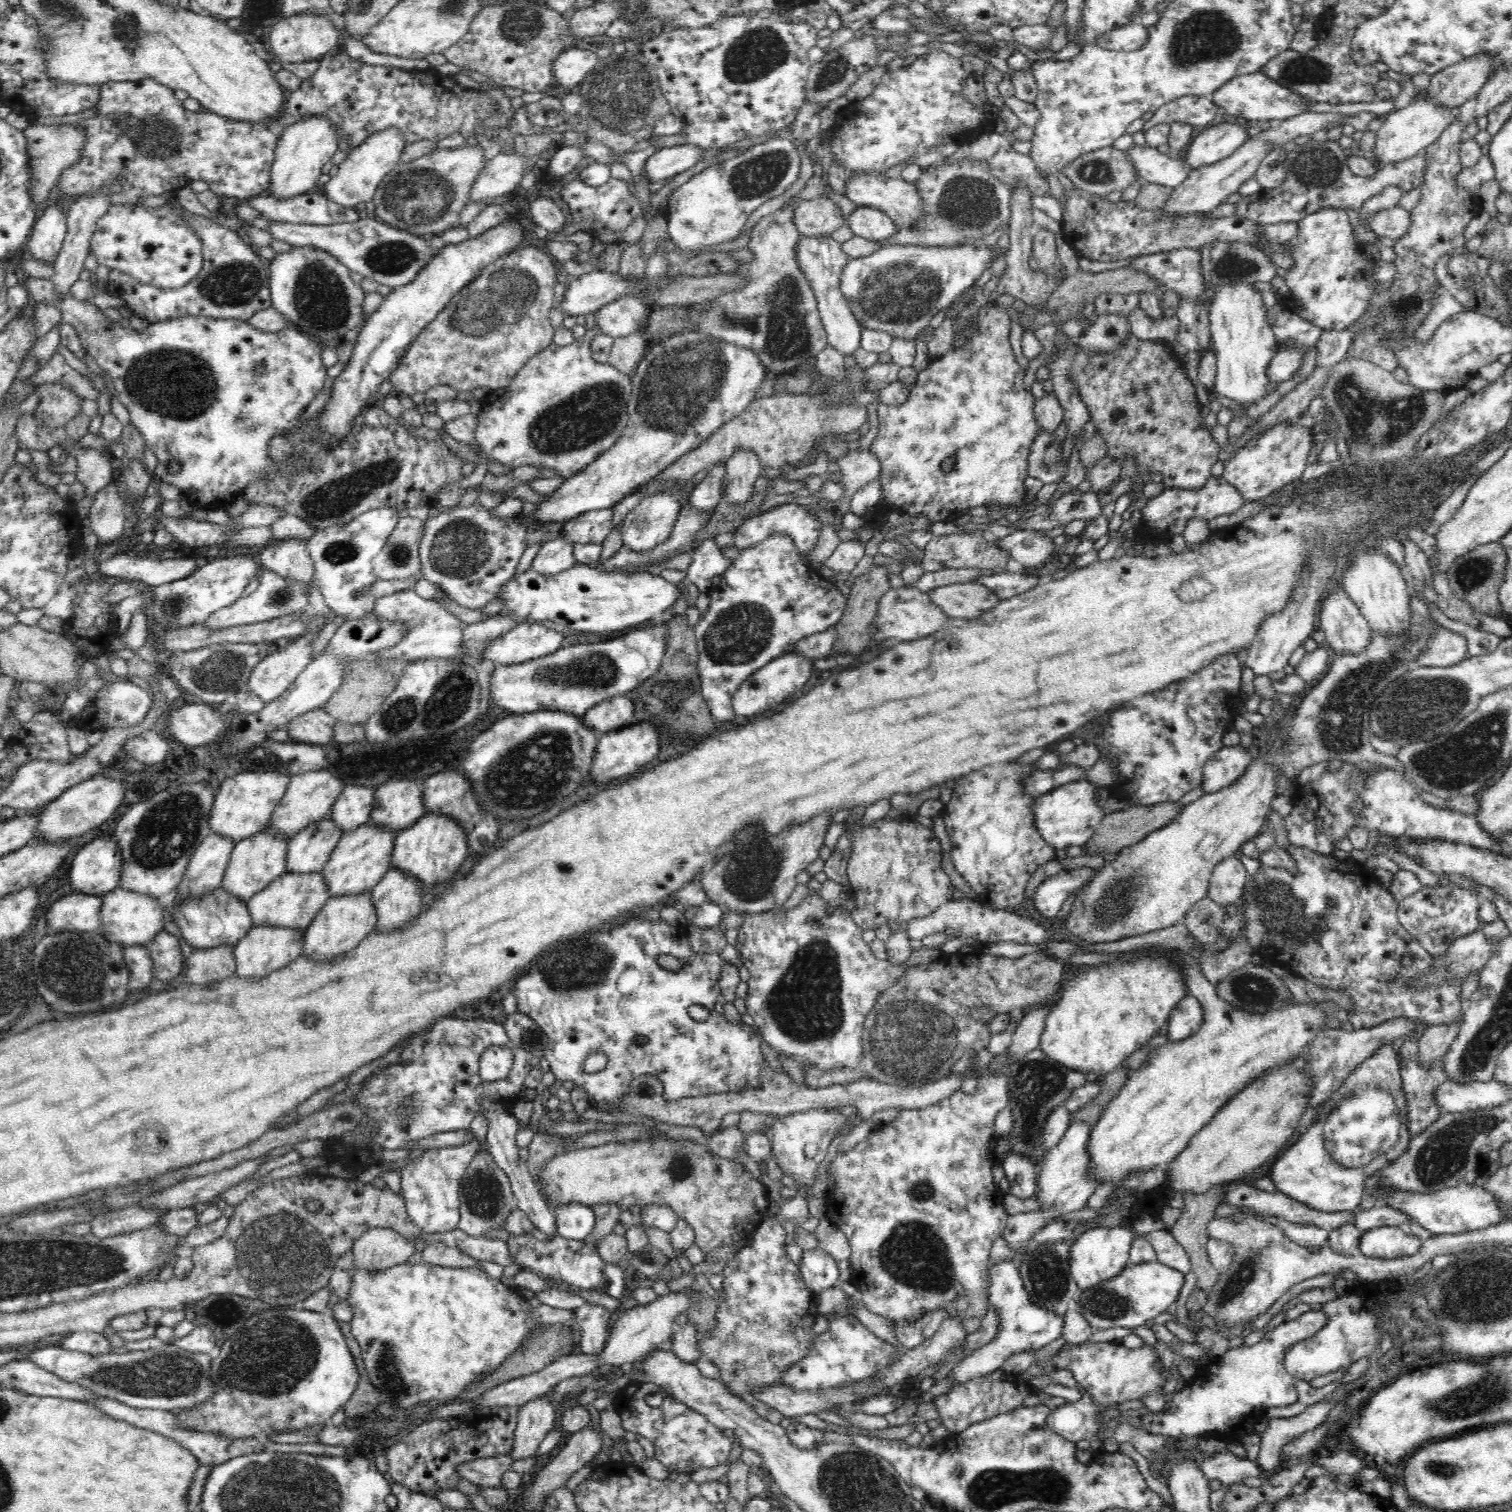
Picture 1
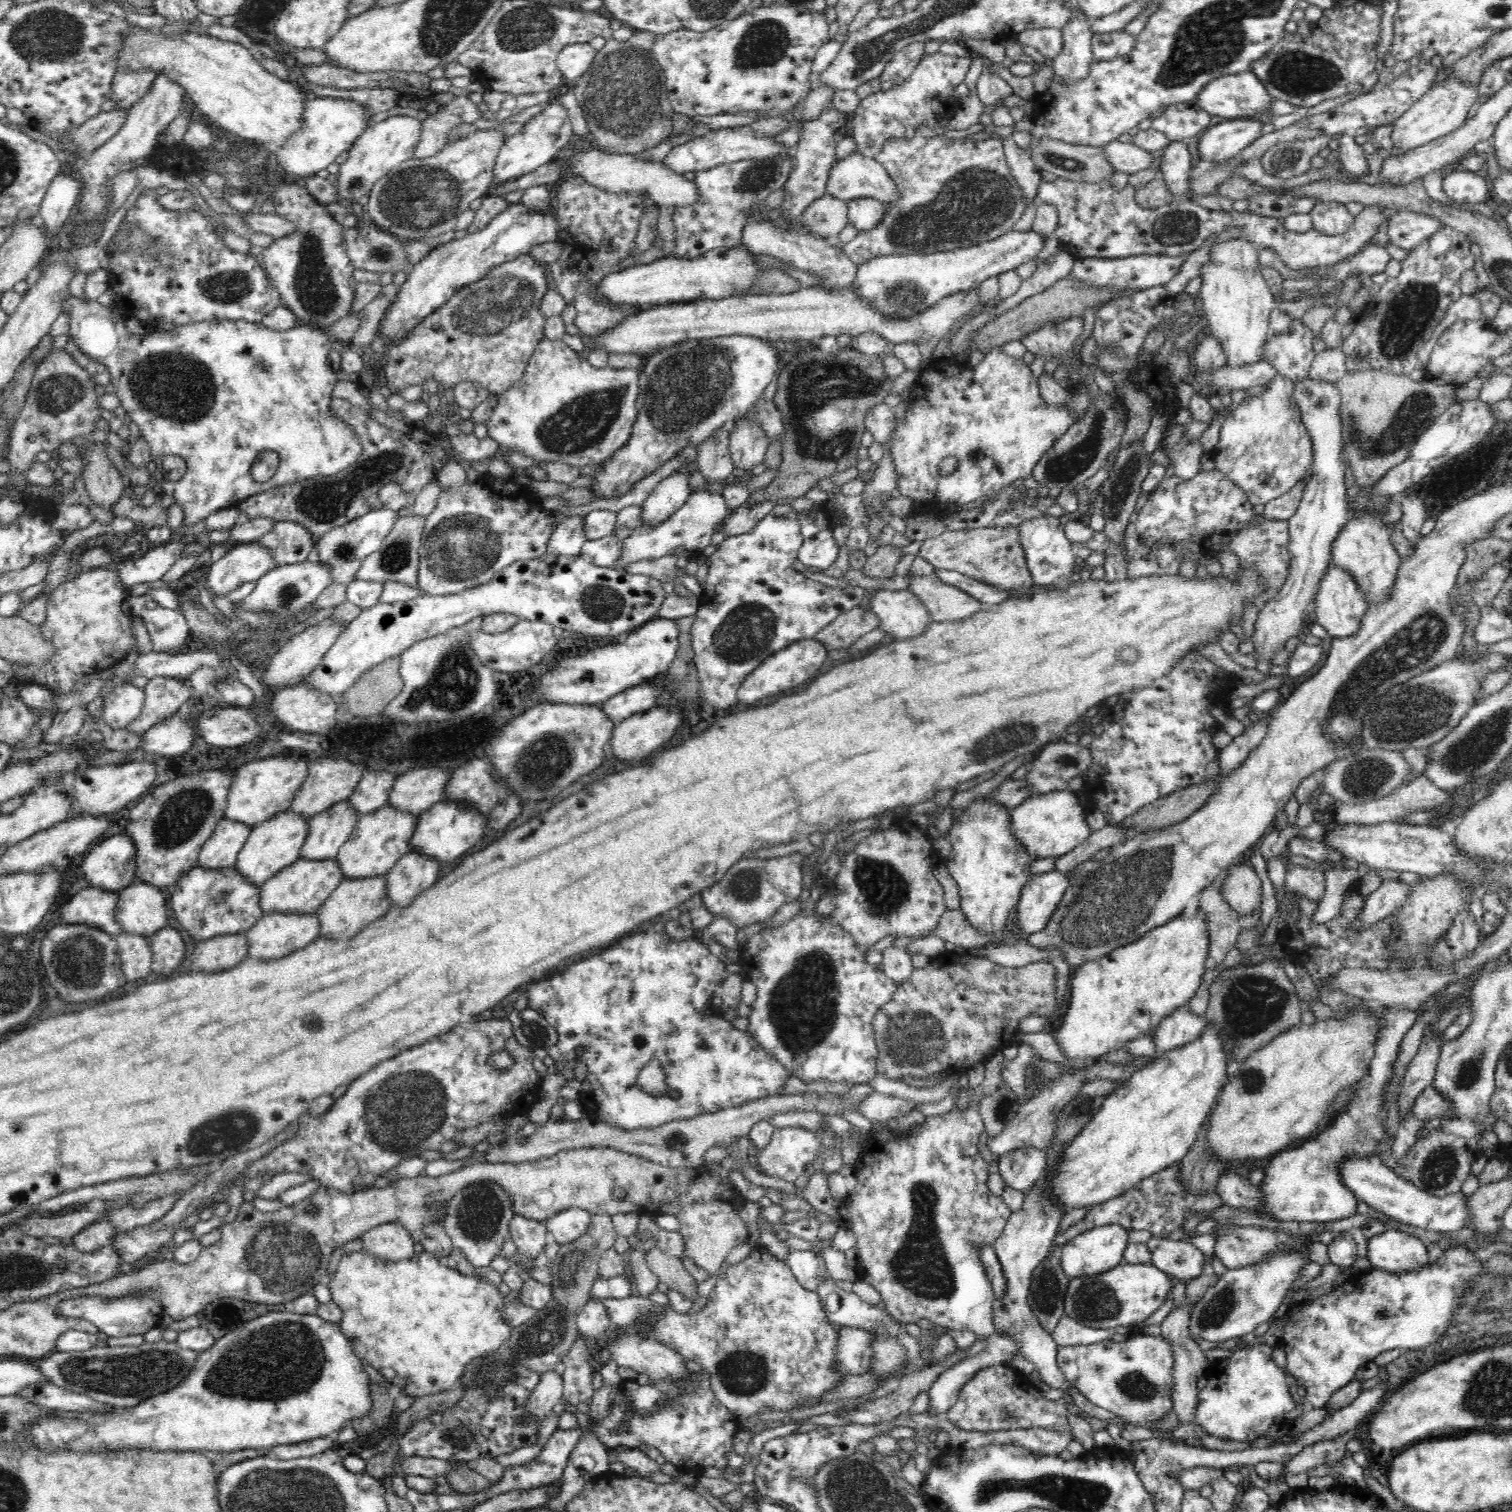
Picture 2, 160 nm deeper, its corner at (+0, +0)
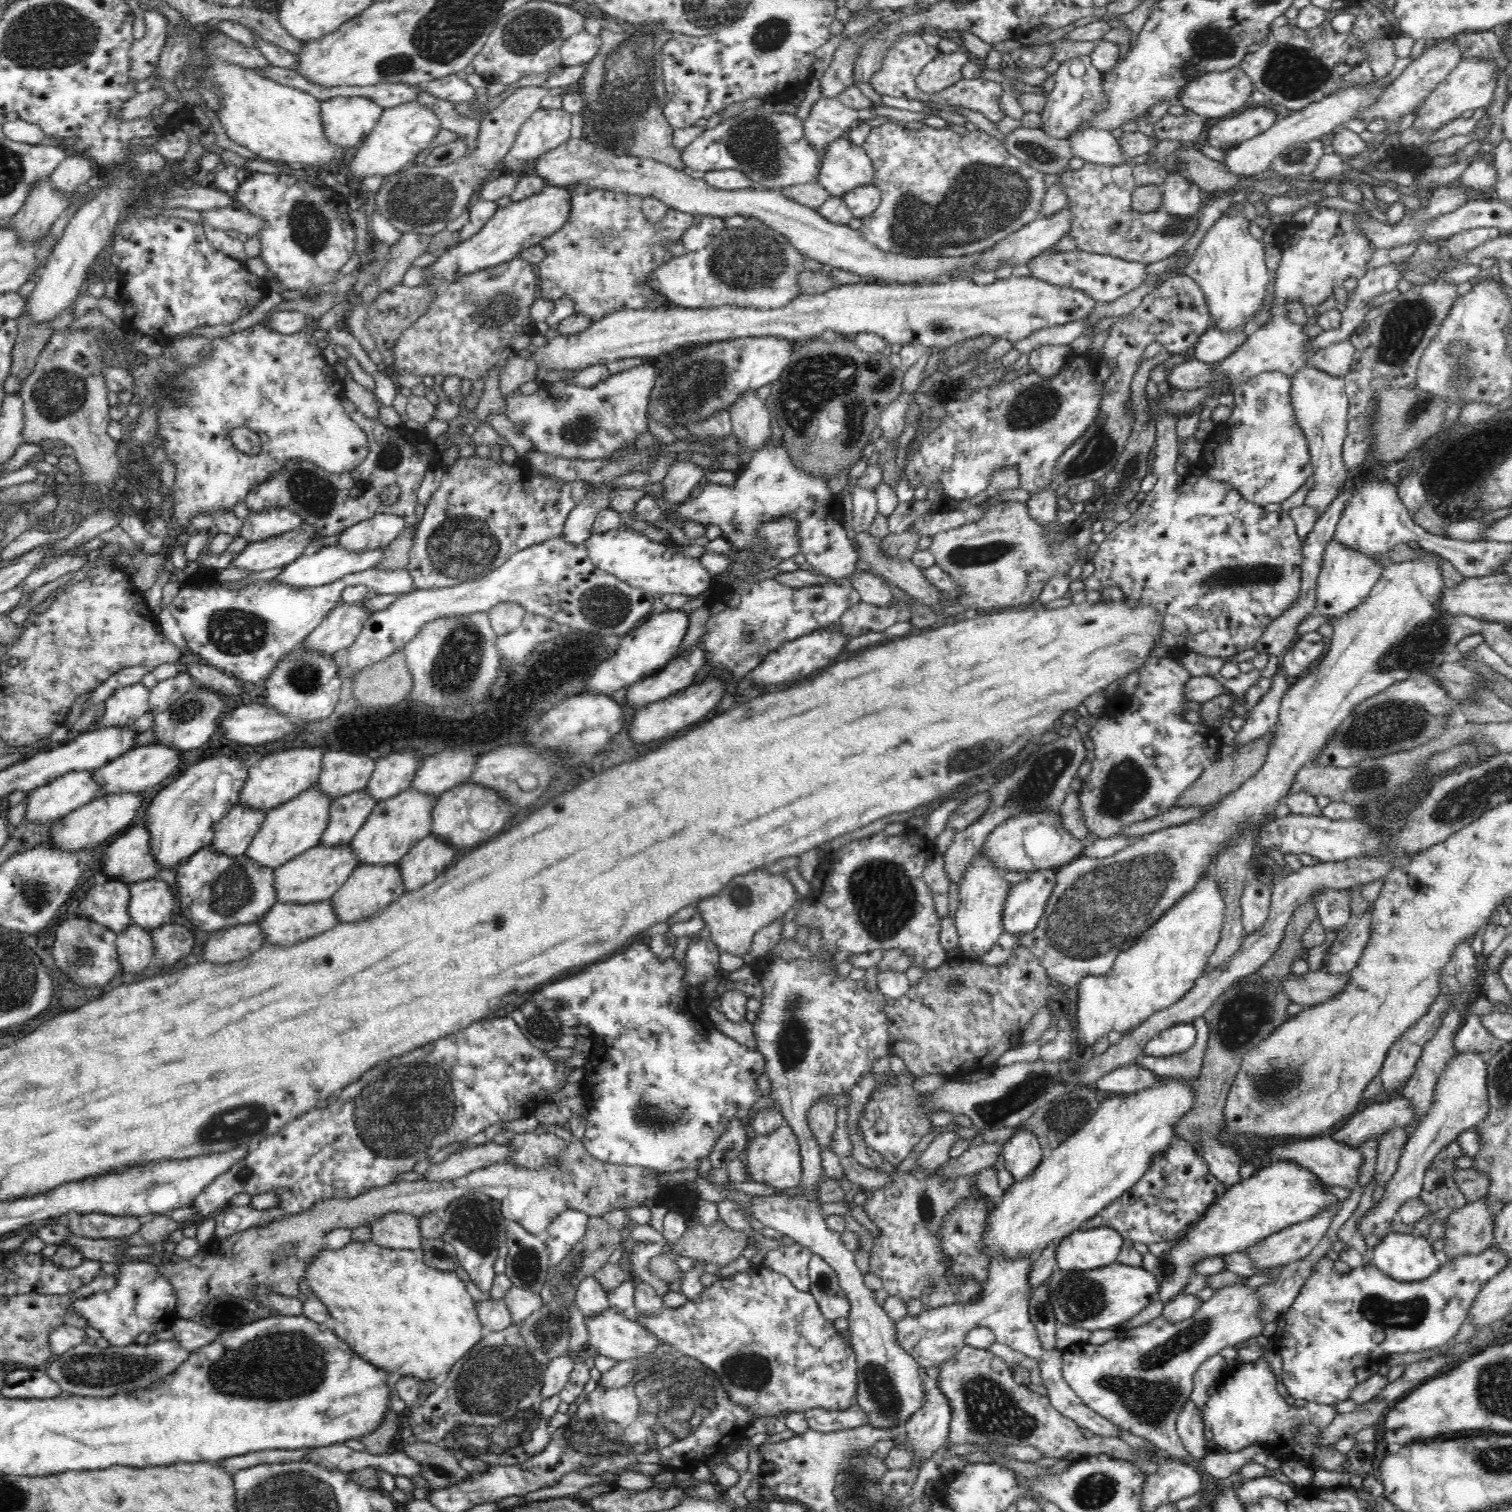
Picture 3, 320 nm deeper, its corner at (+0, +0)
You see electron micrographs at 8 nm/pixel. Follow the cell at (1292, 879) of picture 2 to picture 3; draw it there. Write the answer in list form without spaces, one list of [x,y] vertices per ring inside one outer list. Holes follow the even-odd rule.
[[[1327,889],[1314,898],[1319,921],[1326,930],[1342,931],[1350,922],[1352,894],[1344,890]]]

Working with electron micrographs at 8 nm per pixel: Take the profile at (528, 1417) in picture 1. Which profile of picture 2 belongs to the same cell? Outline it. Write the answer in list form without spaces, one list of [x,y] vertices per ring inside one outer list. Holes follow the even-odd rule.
[[[561,1366],[541,1374],[541,1380],[531,1392],[526,1409],[543,1422],[552,1408],[563,1398],[563,1371]]]

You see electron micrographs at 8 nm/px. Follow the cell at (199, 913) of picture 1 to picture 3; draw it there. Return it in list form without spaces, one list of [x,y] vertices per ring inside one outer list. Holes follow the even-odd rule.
[[[212,845],[195,852],[177,866],[182,915],[193,926],[207,933],[216,933],[241,924],[260,923],[271,906],[278,903],[274,890],[275,869],[254,863],[246,853],[230,856],[218,853]]]

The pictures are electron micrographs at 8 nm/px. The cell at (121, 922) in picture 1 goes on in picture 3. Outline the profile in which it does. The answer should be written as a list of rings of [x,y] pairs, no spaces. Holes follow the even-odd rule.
[[[154,877],[137,883],[130,883],[128,913],[132,924],[152,931],[169,921],[174,910],[174,894],[170,886]]]

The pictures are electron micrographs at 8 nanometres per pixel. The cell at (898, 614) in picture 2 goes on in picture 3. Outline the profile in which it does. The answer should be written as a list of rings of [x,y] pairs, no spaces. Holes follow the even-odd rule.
[[[855,570],[849,576],[852,588],[860,593],[861,602],[874,604],[877,610],[887,611],[892,608],[893,596],[888,584],[872,572]]]

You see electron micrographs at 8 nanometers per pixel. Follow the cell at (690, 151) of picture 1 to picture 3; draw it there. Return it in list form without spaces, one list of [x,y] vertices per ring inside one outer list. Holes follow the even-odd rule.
[[[761,108],[740,110],[716,128],[704,131],[681,151],[681,155],[688,170],[739,170],[755,182],[754,186],[778,191],[794,184],[818,183],[822,163],[818,149],[810,146],[804,136],[800,118],[785,110],[765,112]]]

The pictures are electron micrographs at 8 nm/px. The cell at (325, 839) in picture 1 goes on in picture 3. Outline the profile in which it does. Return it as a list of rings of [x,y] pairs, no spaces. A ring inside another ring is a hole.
[[[366,789],[332,799],[330,820],[320,838],[320,845],[333,847],[350,843],[368,820],[376,803]]]

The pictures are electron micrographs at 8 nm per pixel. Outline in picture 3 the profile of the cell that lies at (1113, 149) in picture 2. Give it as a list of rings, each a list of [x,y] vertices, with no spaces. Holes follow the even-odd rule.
[[[1084,128],[1082,132],[1072,133],[1068,136],[1069,143],[1076,156],[1076,162],[1089,162],[1096,164],[1119,165],[1132,163],[1122,151],[1115,136],[1110,131]]]

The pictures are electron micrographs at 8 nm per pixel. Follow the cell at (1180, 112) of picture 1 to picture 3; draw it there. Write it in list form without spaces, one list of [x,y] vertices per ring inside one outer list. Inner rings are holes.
[[[1188,111],[1183,116],[1165,115],[1152,127],[1158,140],[1174,139],[1180,142],[1190,142],[1196,140],[1200,134],[1204,133],[1204,117]]]

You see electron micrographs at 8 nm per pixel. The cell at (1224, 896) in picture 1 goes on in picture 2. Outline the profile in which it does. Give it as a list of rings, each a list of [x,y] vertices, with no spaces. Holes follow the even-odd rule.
[[[1238,863],[1228,871],[1222,884],[1222,895],[1240,916],[1260,914],[1262,882],[1247,863]]]

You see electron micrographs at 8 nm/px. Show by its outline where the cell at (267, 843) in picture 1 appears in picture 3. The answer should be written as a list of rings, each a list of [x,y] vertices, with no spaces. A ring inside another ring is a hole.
[[[312,786],[284,804],[269,810],[256,836],[246,850],[248,858],[262,866],[277,869],[305,850],[320,845],[320,838],[330,820],[332,798]]]

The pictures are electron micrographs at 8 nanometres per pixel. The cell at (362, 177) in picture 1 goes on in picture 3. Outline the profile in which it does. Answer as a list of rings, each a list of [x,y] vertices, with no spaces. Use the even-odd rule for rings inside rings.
[[[418,101],[399,104],[393,108],[386,108],[381,115],[378,125],[370,132],[361,146],[350,154],[347,161],[351,173],[363,180],[373,174],[387,177],[401,172],[411,166],[412,160],[422,150],[428,150],[432,140],[438,136],[441,129],[441,121],[438,116]]]

